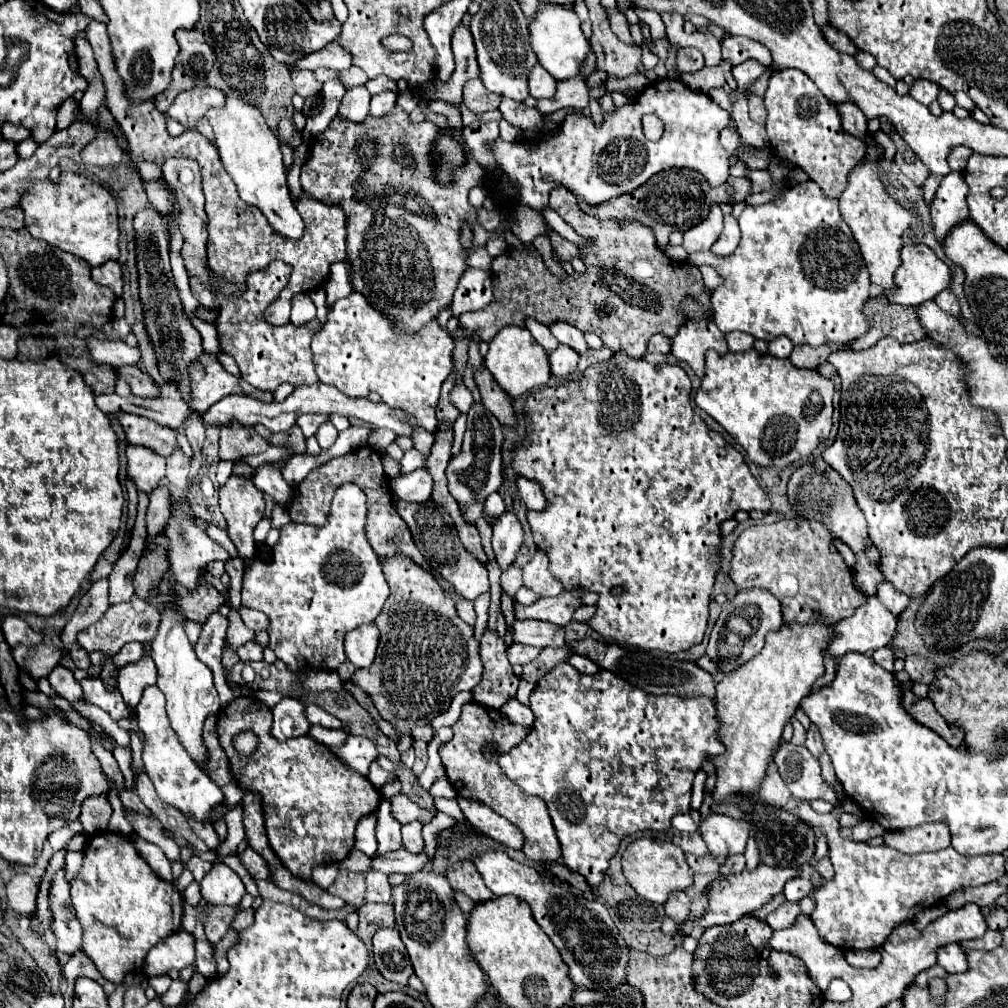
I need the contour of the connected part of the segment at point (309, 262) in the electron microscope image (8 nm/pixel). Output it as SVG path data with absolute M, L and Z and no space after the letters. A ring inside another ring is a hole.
M91 20L87 26L87 40L93 46L105 90L107 90L107 108L113 114L113 118L119 122L121 132L129 144L127 158L129 166L135 168L137 162L149 160L155 164L163 164L171 157L187 157L195 159L201 170L202 189L205 196L205 211L209 224L209 240L207 240L207 262L212 270L221 274L221 289L227 298L239 296L243 290L245 274L253 270L263 270L273 260L283 260L293 266L293 274L289 284L285 286L285 292L281 292L281 298L273 302L269 308L269 322L273 324L285 324L289 322L289 310L291 310L291 298L299 292L309 292L311 288L321 288L325 284L329 266L333 262L345 260L345 214L337 206L325 206L323 202L317 202L315 198L309 198L303 194L299 200L295 200L295 206L301 212L301 218L305 222L305 234L299 242L289 242L281 238L279 234L273 234L271 226L265 222L263 214L241 202L233 180L229 174L225 174L225 168L221 166L219 154L215 150L215 144L211 144L203 134L193 134L191 130L183 132L177 138L171 138L165 128L165 114L161 114L153 102L143 102L141 106L129 106L125 102L125 94L121 94L121 78L117 78L117 72L113 70L113 56L109 50L109 38L103 22Z

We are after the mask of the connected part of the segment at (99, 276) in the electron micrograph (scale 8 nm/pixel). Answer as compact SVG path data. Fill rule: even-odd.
M107 260L105 264L93 268L91 274L97 284L109 286L109 288L113 288L113 292L117 292L117 296L121 296L123 280L121 280L121 266L117 264L117 260Z

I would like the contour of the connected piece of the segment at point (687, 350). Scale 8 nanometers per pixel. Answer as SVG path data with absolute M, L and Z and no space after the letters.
M711 320L681 326L671 344L671 354L687 362L699 378L705 374L705 354L709 350L715 350L719 356L725 356L729 352L725 336Z

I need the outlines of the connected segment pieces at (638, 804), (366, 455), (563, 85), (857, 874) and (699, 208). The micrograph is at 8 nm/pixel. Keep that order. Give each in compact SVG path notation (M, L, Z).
M567 662L559 664L537 682L529 706L535 714L533 730L521 744L501 754L499 766L509 778L519 782L523 792L545 800L563 850L563 864L583 874L591 888L605 880L609 860L625 836L645 830L669 830L675 814L689 812L693 768L701 768L709 754L725 750L715 736L717 720L711 698L647 694L609 670L589 676L579 674Z
M361 446L355 452L349 452L345 456L337 456L327 460L325 464L313 468L309 472L309 476L295 488L295 494L291 498L291 502L287 504L287 512L291 516L293 522L299 524L311 524L311 526L325 526L327 524L327 516L329 516L329 508L331 508L331 498L335 494L335 490L341 484L357 484L365 494L367 494L367 538L369 544L373 546L375 554L379 558L391 558L397 554L409 556L413 562L417 562L423 570L431 572L435 576L435 580L439 582L439 586L443 588L443 592L449 598L455 598L455 590L449 582L445 582L445 578L441 578L441 574L437 574L421 556L421 552L417 550L413 536L407 528L407 524L401 520L401 516L393 510L391 506L391 494L389 494L389 482L385 484L385 472L383 472L383 464L381 464L381 456L379 452L375 452L369 446Z
M577 76L577 78L569 78L565 82L559 82L557 86L557 94L553 96L553 100L539 100L537 102L537 110L543 114L555 112L559 108L587 108L589 106L589 86L587 80Z
M797 800L797 806L799 818L809 828L811 824L817 824L819 834L827 838L829 858L835 868L835 878L825 882L821 890L813 894L815 912L811 914L811 920L825 942L843 950L879 948L897 924L911 922L917 912L941 902L953 890L983 886L1005 874L1003 854L963 858L953 848L923 854L901 854L885 844L867 846L865 842L847 840L841 836L839 820L833 812L817 814L805 800Z
M669 168L653 178L649 178L643 186L639 186L633 194L625 194L621 198L613 198L613 202L607 202L605 206L585 206L579 202L587 214L599 218L599 220L615 220L615 222L641 222L643 226L651 228L655 234L655 242L661 250L665 250L665 244L669 242L669 234L673 232L687 232L689 228L697 226L701 218L705 218L713 204L737 204L747 198L751 192L751 180L749 178L729 178L721 186L709 186L709 182L695 170L689 168Z

